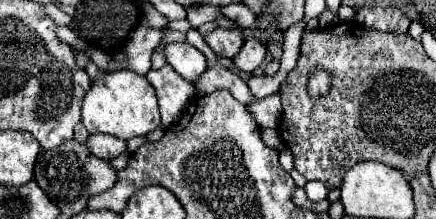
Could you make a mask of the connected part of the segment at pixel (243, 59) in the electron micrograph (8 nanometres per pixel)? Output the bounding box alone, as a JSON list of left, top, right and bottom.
[234,39,266,73]

